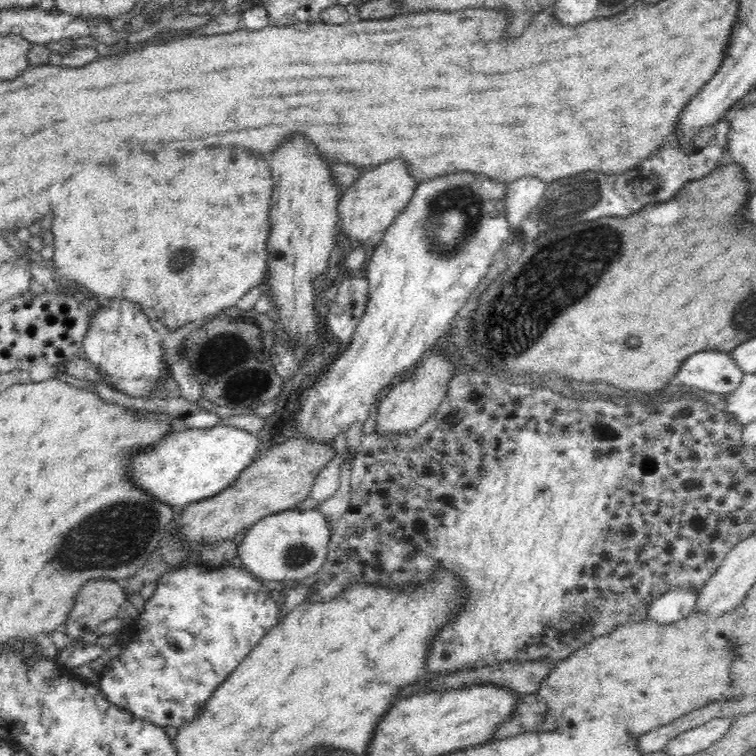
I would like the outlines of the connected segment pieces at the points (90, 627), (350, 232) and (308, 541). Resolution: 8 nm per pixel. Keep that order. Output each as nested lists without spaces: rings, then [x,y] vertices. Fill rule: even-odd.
[[[92,579],[83,583],[63,625],[69,640],[94,637],[94,631],[102,622],[116,617],[126,596],[115,580]]]
[[[392,160],[388,164],[380,164],[372,170],[366,170],[341,192],[338,200],[339,224],[346,237],[354,238],[364,245],[378,232],[385,232],[410,204],[416,187],[420,184],[408,174],[406,164],[400,160]]]
[[[318,508],[279,512],[265,516],[246,531],[237,555],[243,566],[260,579],[300,581],[321,570],[328,554],[330,529],[330,523]]]

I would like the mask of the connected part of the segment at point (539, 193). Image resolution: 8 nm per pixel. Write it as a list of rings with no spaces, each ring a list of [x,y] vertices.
[[[520,178],[506,186],[504,207],[506,219],[512,228],[520,228],[529,215],[538,207],[546,192],[546,184],[538,178]]]

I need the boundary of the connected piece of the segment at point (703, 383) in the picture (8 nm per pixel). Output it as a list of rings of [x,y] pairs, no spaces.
[[[706,349],[689,356],[681,364],[673,381],[677,385],[684,384],[724,396],[740,386],[744,375],[730,351]]]

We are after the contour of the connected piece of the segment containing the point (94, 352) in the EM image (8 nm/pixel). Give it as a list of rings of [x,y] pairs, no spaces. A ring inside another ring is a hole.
[[[113,299],[98,308],[89,323],[90,330],[83,341],[85,358],[97,366],[99,378],[112,389],[134,398],[160,398],[158,382],[166,376],[163,337],[152,329],[149,318],[138,304]]]

